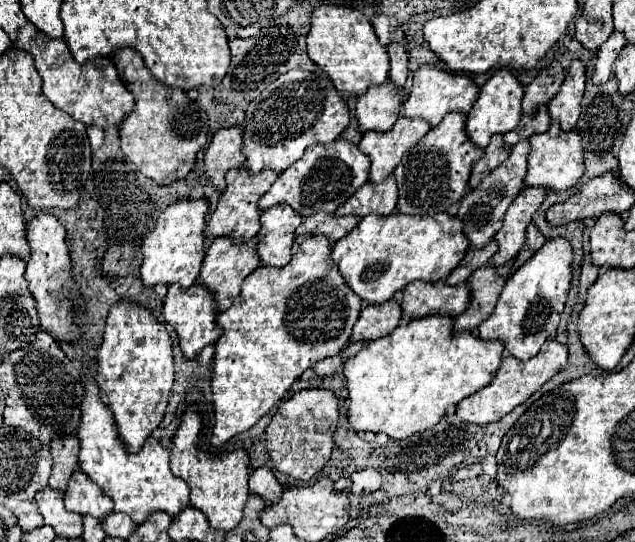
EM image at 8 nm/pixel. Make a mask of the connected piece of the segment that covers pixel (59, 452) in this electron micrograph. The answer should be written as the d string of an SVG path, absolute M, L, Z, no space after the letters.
M75 436L51 442L51 456L53 456L53 472L49 478L51 488L59 492L67 490L67 482L79 464L77 452L79 452L79 440Z

